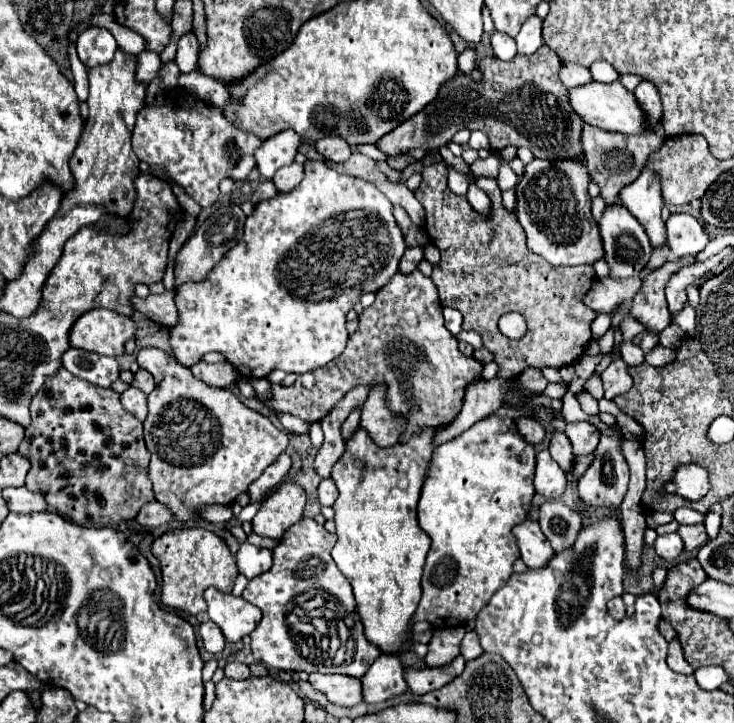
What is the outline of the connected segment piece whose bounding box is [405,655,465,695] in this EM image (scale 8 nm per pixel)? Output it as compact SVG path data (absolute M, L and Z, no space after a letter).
M459 655L455 657L453 663L445 665L445 667L405 667L405 679L409 689L415 695L425 695L429 691L441 689L443 685L447 685L449 681L453 681L457 675L461 675L465 669L465 659Z

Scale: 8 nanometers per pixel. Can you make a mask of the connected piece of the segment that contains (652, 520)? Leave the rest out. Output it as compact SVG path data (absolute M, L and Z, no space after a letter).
M650 512L646 515L647 519L647 525L655 529L659 525L667 524L674 520L673 513L667 513L667 512Z

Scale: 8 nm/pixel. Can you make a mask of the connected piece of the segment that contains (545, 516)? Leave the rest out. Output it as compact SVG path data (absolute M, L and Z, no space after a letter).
M545 501L539 507L539 525L545 537L551 541L553 551L571 547L579 529L583 527L583 523L579 523L579 513L561 501Z

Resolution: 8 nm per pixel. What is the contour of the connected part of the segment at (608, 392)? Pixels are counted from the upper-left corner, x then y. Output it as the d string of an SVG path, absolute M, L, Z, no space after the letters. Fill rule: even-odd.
M623 359L613 361L605 373L601 373L603 385L605 385L605 397L613 399L615 395L621 395L633 387L633 379L627 373L627 363Z

